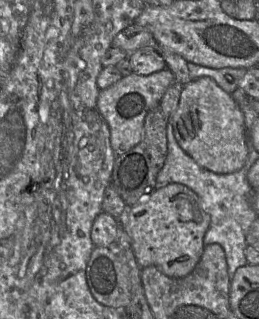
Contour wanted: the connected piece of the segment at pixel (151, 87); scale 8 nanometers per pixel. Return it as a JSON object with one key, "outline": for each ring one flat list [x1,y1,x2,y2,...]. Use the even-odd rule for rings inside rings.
{"outline":[[165,68,147,76,131,73,107,89,100,90,97,105,109,127,110,143,116,155,129,151,142,141,147,113,159,105,164,93,175,80,173,72]]}

